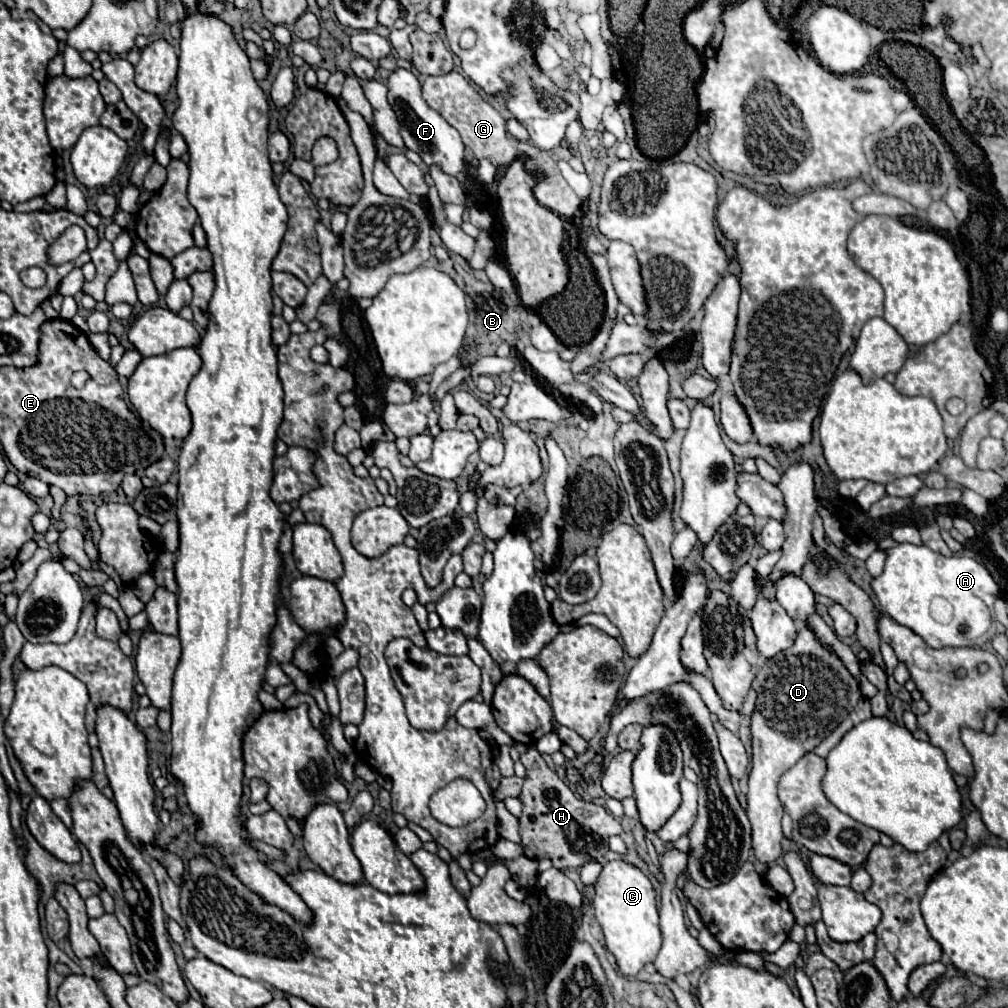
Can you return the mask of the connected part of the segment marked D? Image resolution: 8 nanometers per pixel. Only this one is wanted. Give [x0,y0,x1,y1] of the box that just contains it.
[747,627,863,863]

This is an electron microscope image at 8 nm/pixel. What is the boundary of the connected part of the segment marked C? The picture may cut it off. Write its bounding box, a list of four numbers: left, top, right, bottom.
[593,861,661,975]

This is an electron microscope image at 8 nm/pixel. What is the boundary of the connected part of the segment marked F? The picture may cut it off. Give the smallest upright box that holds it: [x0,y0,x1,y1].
[385,67,467,183]

